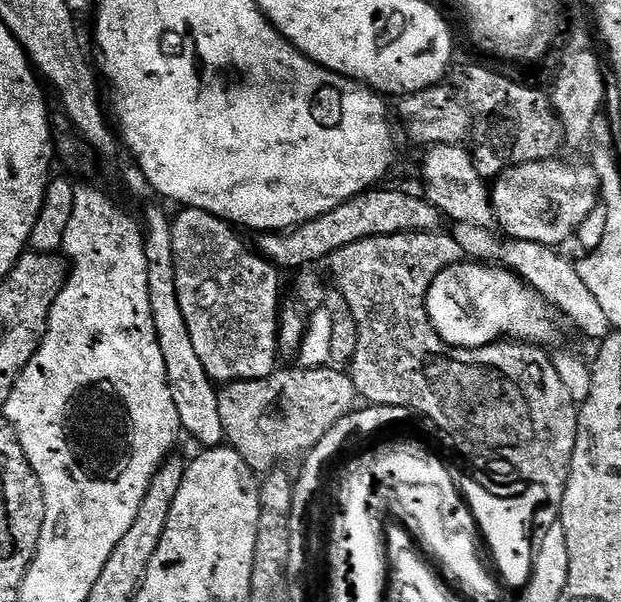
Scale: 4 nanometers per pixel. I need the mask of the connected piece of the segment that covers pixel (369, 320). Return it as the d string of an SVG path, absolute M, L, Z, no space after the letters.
M445 231L436 232L405 232L404 234L392 234L380 238L364 238L364 242L352 242L352 246L344 246L342 250L336 250L328 257L330 272L334 275L337 291L344 294L348 306L352 310L352 318L356 318L356 326L360 334L360 342L356 342L356 354L354 361L348 366L350 381L354 383L354 391L362 396L367 405L383 404L384 406L400 406L410 409L408 396L408 378L414 378L414 364L420 362L426 352L430 350L432 356L444 358L450 364L458 364L464 368L474 368L480 372L486 372L488 376L494 376L500 382L506 382L508 386L516 388L530 418L530 438L524 442L514 442L514 448L554 448L558 452L558 460L572 458L570 444L576 446L576 434L578 433L578 409L572 394L564 386L560 374L556 374L556 366L553 359L538 349L530 342L495 342L483 348L454 348L448 342L436 334L432 322L426 313L426 299L430 284L446 268L453 264L463 263L464 257L460 250L460 242L454 240L453 235Z

